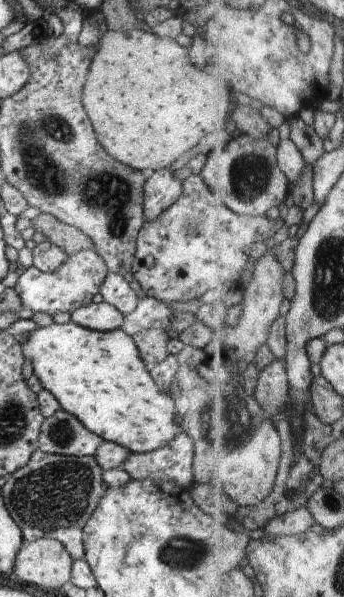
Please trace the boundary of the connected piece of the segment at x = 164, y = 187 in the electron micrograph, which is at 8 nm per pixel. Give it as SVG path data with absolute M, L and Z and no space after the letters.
M169 168L149 173L144 185L144 218L155 221L175 203L183 193L183 173L173 173Z

